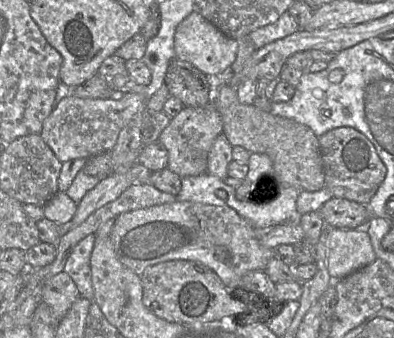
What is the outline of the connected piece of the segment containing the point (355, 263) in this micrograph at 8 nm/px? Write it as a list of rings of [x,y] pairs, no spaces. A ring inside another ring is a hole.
[[[365,228],[326,230],[327,270],[333,281],[340,280],[377,259]]]

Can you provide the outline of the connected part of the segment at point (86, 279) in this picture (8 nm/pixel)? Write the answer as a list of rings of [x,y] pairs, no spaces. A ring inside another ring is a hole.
[[[89,234],[74,247],[63,271],[77,286],[80,296],[93,301],[90,256],[95,242],[95,234]]]

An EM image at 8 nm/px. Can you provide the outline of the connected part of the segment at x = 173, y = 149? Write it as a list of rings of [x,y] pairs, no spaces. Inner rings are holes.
[[[213,102],[203,107],[183,107],[170,119],[158,141],[168,152],[167,168],[178,176],[198,176],[207,171],[209,151],[215,139],[223,132],[222,118]]]

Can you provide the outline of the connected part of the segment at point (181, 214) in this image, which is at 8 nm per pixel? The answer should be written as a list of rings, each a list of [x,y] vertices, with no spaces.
[[[175,201],[171,203],[151,206],[148,208],[124,212],[115,218],[115,223],[110,234],[110,239],[112,241],[114,251],[120,263],[139,276],[142,274],[144,269],[148,266],[170,260],[187,260],[187,261],[199,262],[210,268],[219,276],[224,286],[229,290],[231,290],[235,286],[239,286],[240,279],[247,272],[252,270],[264,270],[268,261],[272,257],[274,257],[274,249],[270,249],[261,245],[257,240],[257,238],[255,237],[255,228],[251,226],[245,219],[243,219],[234,209],[230,208],[229,206],[215,206],[215,205],[208,205],[208,204],[189,202],[189,201],[184,201],[184,202]]]

